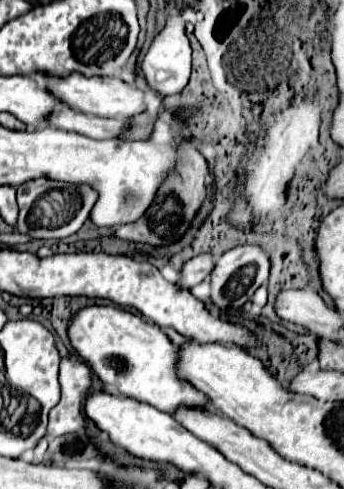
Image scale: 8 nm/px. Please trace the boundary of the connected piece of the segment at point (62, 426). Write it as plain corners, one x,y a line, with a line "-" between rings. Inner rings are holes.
63,359
61,361
61,399
49,411
49,435
67,435
67,431
83,431
83,401
89,393
91,375
83,361

